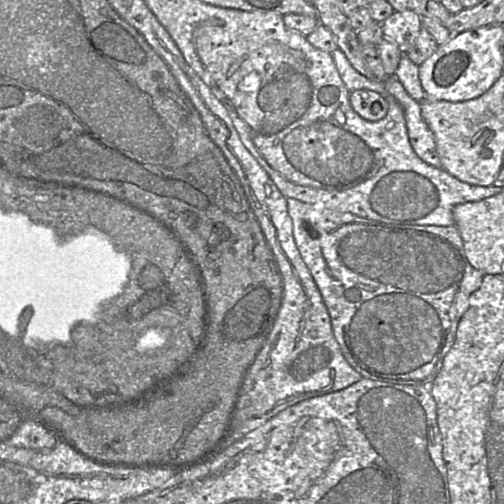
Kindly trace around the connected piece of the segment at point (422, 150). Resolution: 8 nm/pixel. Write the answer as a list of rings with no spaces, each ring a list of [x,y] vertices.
[[[388,77],[384,84],[386,91],[403,109],[409,142],[414,152],[425,163],[441,168],[435,137],[422,117],[420,102],[407,93],[396,77]]]

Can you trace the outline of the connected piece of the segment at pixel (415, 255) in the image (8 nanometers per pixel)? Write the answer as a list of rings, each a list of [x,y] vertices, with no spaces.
[[[286,198],[287,209],[293,225],[293,238],[297,249],[309,269],[323,298],[331,320],[334,337],[347,363],[363,378],[403,385],[429,385],[439,373],[444,357],[451,349],[458,323],[468,308],[470,296],[481,286],[484,274],[467,260],[461,235],[455,225],[413,225],[399,227],[382,224],[352,213],[340,212],[322,206]]]

